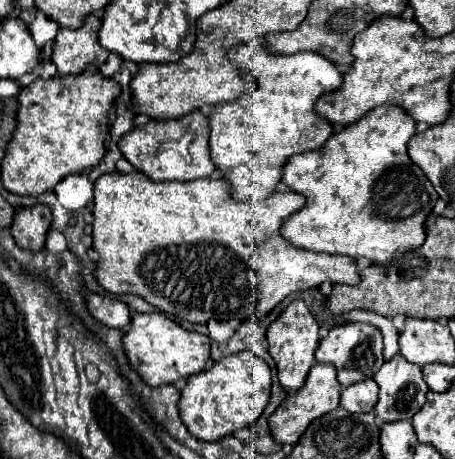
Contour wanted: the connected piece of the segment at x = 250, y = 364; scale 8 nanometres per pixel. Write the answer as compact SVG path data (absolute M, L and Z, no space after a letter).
M244 350L238 354L224 356L222 360L214 362L210 370L194 374L186 380L178 404L180 418L194 438L206 442L220 440L256 422L264 406L268 404L270 386L270 366L252 352Z

